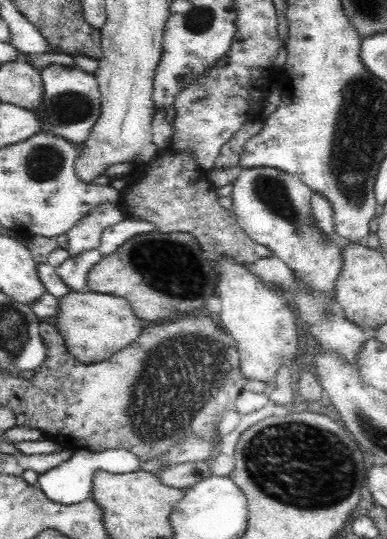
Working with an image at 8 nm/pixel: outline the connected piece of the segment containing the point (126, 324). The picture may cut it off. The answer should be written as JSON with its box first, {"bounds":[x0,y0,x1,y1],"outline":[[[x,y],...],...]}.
{"bounds":[55,290,150,364],"outline":[[[87,290],[85,293],[71,291],[67,293],[67,296],[58,299],[58,303],[58,313],[55,315],[56,327],[63,335],[68,353],[83,364],[98,363],[113,357],[113,354],[123,350],[132,344],[136,338],[139,338],[142,330],[150,324],[133,312],[133,307],[127,298],[115,294],[99,294],[96,290]]]}

